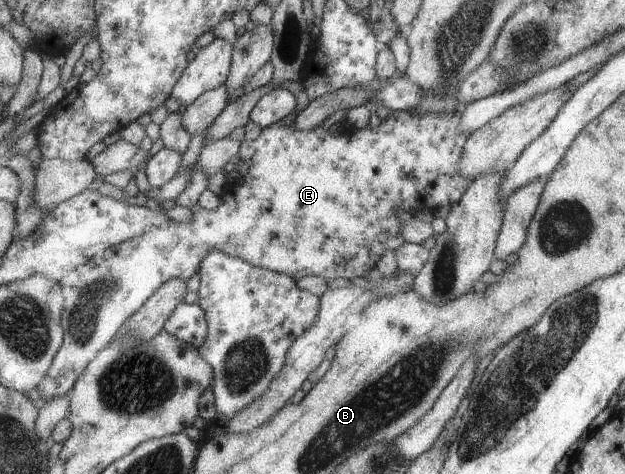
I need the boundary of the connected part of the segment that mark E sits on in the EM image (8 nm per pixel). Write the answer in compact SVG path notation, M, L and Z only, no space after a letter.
M402 110L401 112L393 111L380 125L374 129L365 127L357 129L354 133L340 133L333 135L328 129L324 129L322 125L309 130L297 130L292 124L287 125L281 122L273 123L268 127L262 128L257 139L244 140L239 149L239 156L249 163L251 171L238 185L226 187L220 195L220 205L214 210L205 210L198 203L191 207L192 219L187 222L177 222L172 220L163 226L151 226L142 235L134 236L132 239L123 241L114 248L109 248L104 252L98 252L96 256L88 260L84 265L74 268L64 279L62 289L65 292L65 313L62 325L65 326L65 344L57 353L45 379L38 385L41 396L39 404L46 401L68 395L73 389L73 385L77 383L78 376L88 367L89 363L97 356L97 353L104 349L114 338L120 335L122 324L129 319L133 313L136 313L145 303L146 300L165 284L168 280L180 278L186 283L196 273L200 271L203 260L210 252L214 250L225 253L233 258L243 259L246 263L259 268L275 271L279 274L286 274L297 280L306 276L320 276L325 280L334 279L335 277L344 277L351 280L353 277L365 276L368 271L372 271L378 263L378 259L386 253L386 251L396 251L402 244L406 243L401 236L402 222L396 213L403 209L407 212L421 210L431 210L444 208L456 204L461 197L470 189L473 181L462 173L459 162L462 161L463 149L472 133L463 132L459 128L461 123L460 111L457 113L441 114L428 112L427 114L415 114L412 110Z

